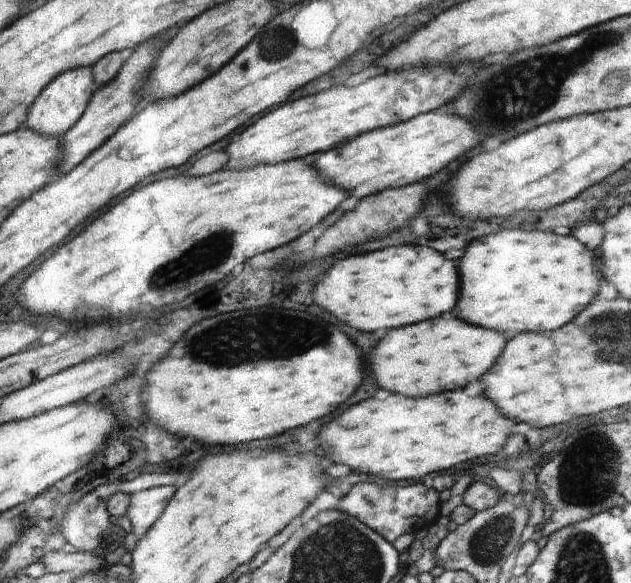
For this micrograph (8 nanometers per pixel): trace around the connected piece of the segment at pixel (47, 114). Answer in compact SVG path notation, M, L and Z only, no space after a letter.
M91 66L71 69L61 73L45 86L37 96L35 103L28 113L25 127L46 136L62 136L69 128L79 121L85 111L93 92L100 87L94 81L94 72Z

